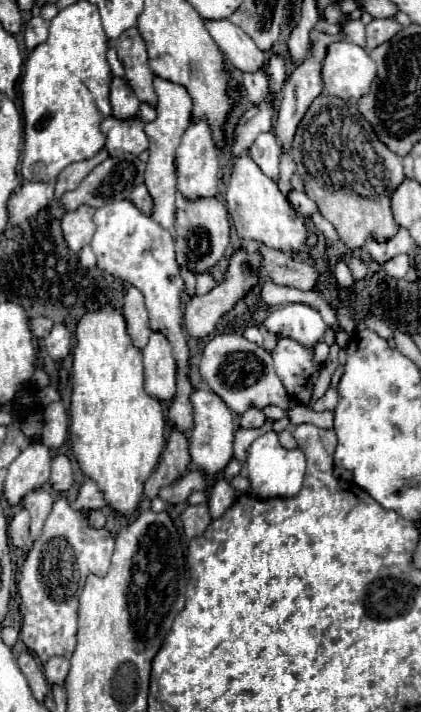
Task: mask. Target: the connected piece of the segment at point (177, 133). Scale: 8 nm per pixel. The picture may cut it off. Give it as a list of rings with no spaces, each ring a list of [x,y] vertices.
[[[154,76],[154,90],[158,94],[158,102],[156,102],[156,120],[146,124],[146,136],[150,140],[150,158],[146,164],[146,186],[150,190],[150,196],[154,198],[154,214],[152,218],[166,230],[170,230],[174,234],[174,194],[176,194],[176,182],[178,182],[178,174],[176,174],[176,148],[180,144],[180,136],[184,134],[184,130],[190,124],[192,118],[192,98],[186,92],[186,88],[182,88],[180,84],[174,84],[170,80],[162,80],[158,76]]]

